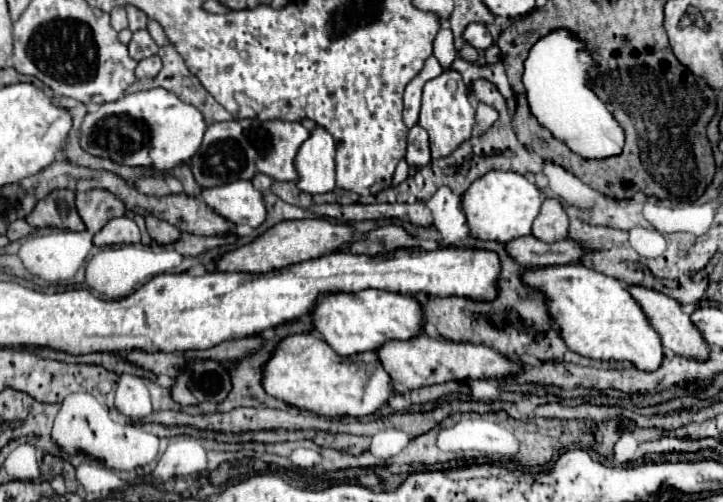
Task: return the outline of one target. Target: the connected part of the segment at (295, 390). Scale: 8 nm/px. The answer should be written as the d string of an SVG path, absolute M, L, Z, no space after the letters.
M317 331L283 339L263 371L263 387L267 393L293 407L323 417L373 415L397 395L397 389L375 351L357 357L341 357L327 345L325 339L321 339Z

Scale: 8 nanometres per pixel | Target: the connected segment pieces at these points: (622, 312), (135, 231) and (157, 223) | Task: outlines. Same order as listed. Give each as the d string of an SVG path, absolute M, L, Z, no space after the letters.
M555 265L555 267L535 267L531 277L523 277L523 281L535 281L539 289L547 289L547 297L551 297L551 317L561 327L561 337L567 341L567 347L583 357L601 359L601 361L621 361L633 363L641 371L657 371L663 363L663 343L661 335L653 329L647 315L643 313L637 299L627 291L627 287L603 273L595 273L583 265Z
M117 217L111 219L97 235L95 235L95 247L107 247L107 245L123 245L123 243L139 243L141 233L133 219L129 217Z
M147 217L147 231L149 235L159 243L159 245L173 245L179 237L181 237L181 231L175 229L171 223L167 221L161 221L157 217Z

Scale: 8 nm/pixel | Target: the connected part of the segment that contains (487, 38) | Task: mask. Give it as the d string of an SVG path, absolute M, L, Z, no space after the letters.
M483 23L467 25L467 29L463 33L463 39L469 41L477 51L485 51L487 47L493 45L493 37L491 37L491 33L487 31L487 27Z

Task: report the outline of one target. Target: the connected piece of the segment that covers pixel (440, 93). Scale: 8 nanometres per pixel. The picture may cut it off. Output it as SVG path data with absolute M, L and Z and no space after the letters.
M445 71L445 77L435 77L433 81L425 83L419 125L423 125L429 133L433 159L451 155L461 143L471 139L471 129L475 125L475 111L467 99L465 83L457 71Z

